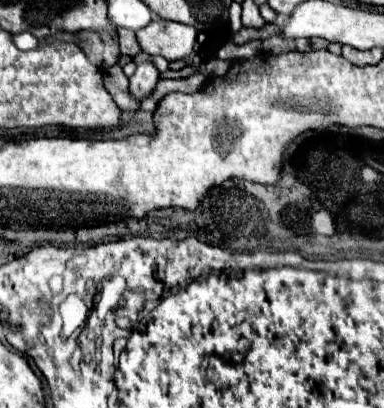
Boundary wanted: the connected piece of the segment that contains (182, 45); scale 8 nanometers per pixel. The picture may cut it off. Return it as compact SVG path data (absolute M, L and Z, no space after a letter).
M155 18L149 26L137 30L137 40L145 54L159 54L167 60L181 60L193 52L197 30L181 22Z

